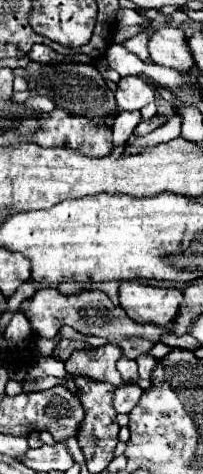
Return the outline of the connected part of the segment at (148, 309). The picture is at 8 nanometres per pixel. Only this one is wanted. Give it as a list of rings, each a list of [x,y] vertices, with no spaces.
[[[125,281],[119,287],[119,301],[133,321],[167,329],[177,319],[183,293],[179,289],[159,289],[135,281]]]

